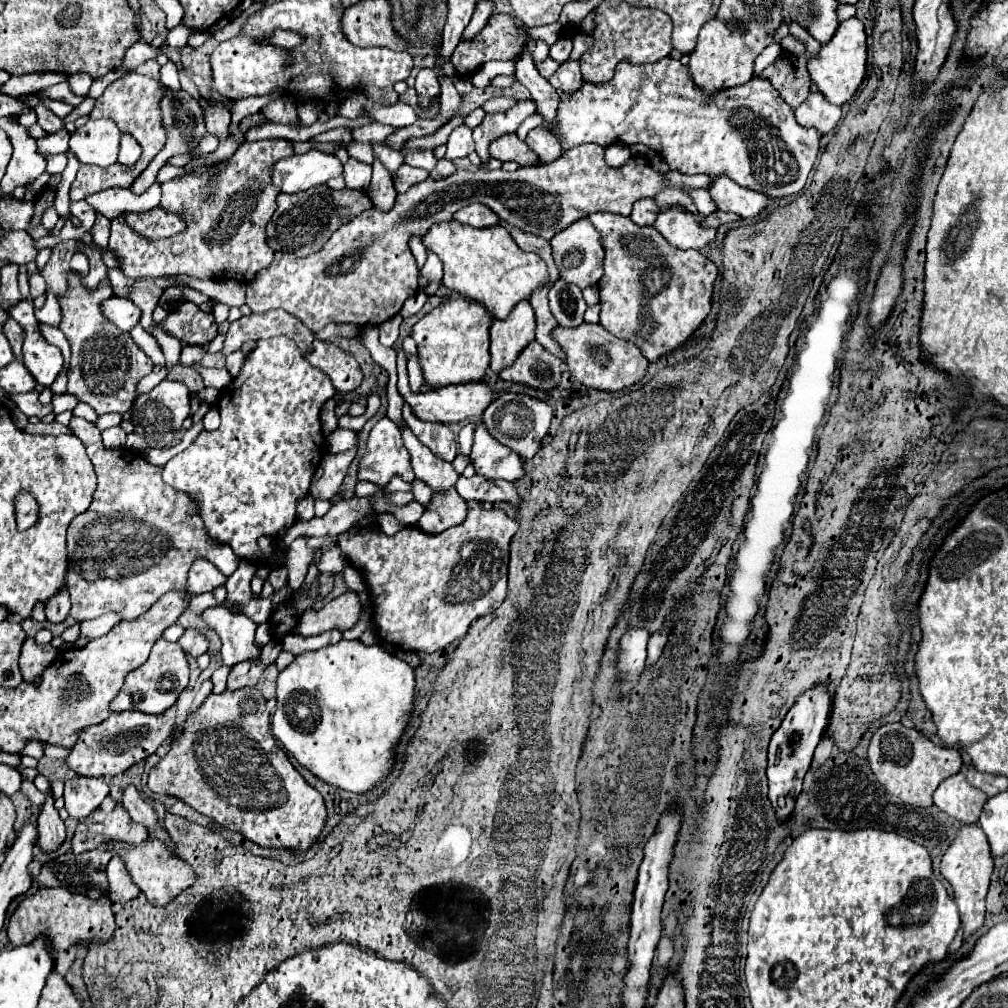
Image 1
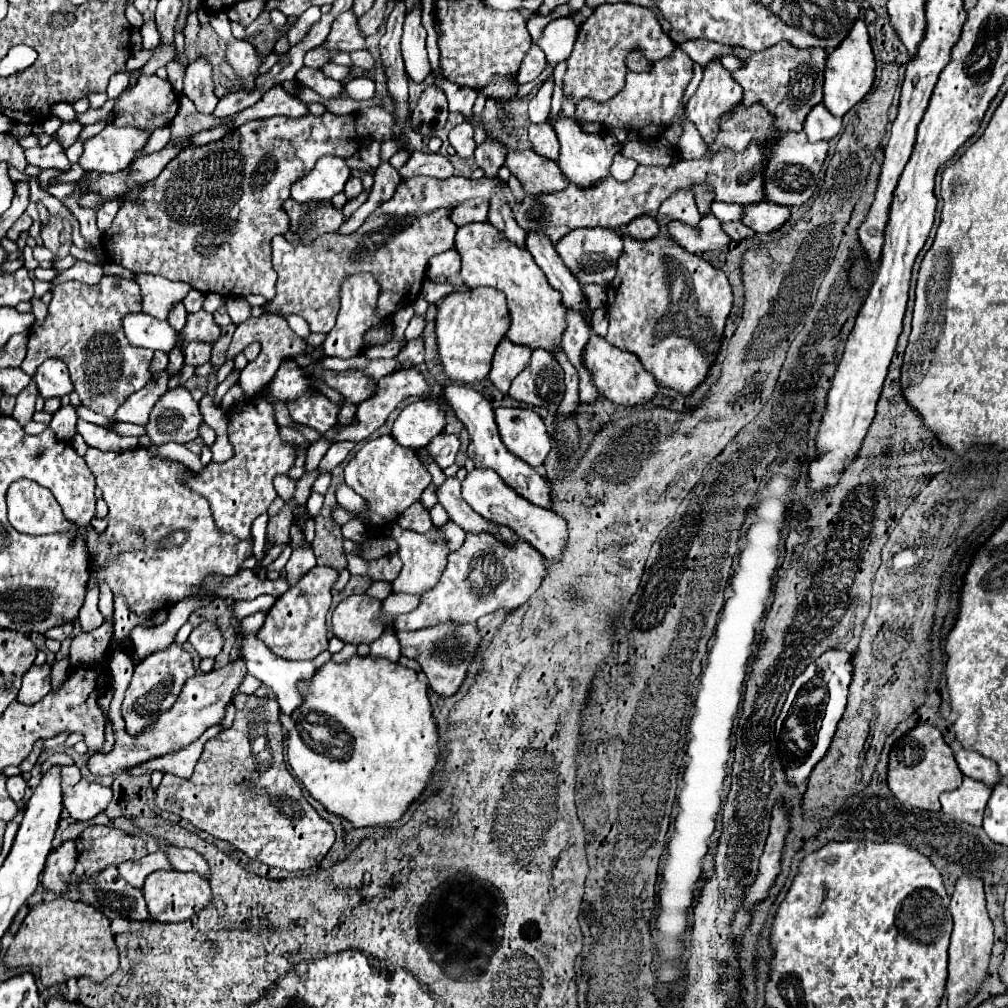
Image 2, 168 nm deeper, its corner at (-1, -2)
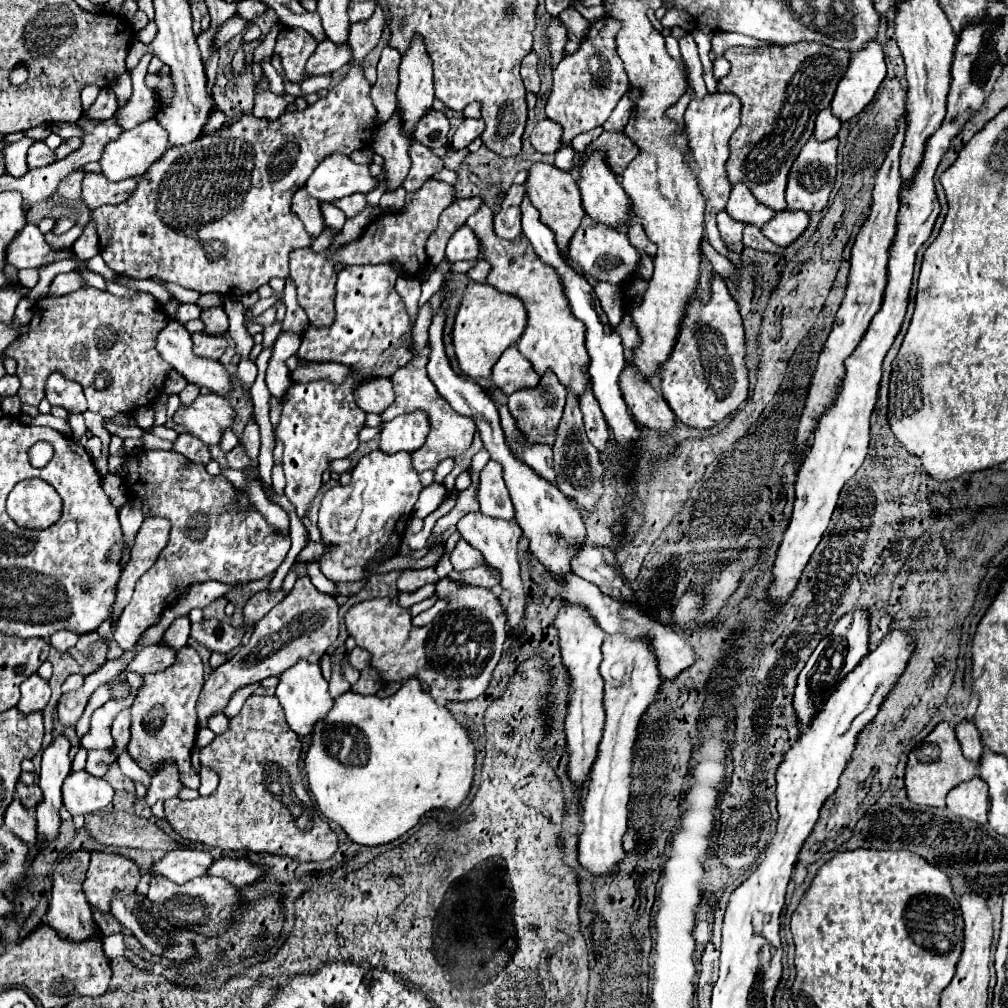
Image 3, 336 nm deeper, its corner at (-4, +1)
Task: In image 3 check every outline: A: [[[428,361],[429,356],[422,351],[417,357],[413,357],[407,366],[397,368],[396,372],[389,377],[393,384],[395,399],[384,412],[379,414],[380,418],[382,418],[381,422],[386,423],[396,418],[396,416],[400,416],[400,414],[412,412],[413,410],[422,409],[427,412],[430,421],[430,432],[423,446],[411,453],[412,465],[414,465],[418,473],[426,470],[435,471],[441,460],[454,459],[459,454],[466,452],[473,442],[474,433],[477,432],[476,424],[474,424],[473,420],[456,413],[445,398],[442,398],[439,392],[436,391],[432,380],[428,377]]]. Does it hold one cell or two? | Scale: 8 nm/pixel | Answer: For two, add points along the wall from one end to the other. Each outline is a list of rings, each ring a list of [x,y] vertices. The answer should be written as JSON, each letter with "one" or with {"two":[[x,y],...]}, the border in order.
{"A":"one"}

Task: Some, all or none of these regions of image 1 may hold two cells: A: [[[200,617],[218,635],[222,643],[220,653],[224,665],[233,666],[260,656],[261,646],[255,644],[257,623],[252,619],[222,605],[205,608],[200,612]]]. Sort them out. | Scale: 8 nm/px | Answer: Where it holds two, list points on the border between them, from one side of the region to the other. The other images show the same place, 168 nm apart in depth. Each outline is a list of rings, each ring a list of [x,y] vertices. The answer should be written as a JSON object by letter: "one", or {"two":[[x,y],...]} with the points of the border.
{"A":"one"}

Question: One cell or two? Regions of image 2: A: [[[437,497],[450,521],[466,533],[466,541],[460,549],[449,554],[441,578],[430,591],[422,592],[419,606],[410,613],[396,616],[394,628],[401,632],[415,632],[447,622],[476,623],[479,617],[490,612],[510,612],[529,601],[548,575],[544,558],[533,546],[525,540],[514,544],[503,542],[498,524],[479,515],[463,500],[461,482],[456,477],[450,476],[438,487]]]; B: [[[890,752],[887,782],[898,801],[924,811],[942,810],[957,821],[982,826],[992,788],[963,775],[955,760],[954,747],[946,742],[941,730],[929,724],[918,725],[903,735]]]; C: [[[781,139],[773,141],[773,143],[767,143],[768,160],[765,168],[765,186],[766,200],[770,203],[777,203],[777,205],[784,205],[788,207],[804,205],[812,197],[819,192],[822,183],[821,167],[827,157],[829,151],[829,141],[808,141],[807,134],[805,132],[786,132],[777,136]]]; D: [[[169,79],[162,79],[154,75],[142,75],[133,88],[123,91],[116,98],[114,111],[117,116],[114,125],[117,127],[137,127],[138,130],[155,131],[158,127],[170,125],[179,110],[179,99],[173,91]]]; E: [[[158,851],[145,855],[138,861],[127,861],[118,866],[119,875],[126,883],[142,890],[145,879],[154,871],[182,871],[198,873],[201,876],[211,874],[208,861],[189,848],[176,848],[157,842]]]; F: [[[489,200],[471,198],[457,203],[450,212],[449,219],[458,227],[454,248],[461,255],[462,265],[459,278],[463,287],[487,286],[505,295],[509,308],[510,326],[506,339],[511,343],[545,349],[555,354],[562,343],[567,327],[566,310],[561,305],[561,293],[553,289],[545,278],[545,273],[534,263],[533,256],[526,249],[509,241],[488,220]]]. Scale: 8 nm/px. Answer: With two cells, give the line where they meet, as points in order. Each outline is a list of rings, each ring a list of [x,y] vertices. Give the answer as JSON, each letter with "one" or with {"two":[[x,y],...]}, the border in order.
{"A":{"two":[[466,534],[477,534],[483,531],[502,542]]},"B":{"two":[[963,775],[956,787],[945,790],[939,796],[942,809]]},"C":"one","D":"one","E":{"two":[[158,849],[162,849],[167,854],[174,869]]},"F":{"two":[[488,220],[468,222],[458,228]]}}

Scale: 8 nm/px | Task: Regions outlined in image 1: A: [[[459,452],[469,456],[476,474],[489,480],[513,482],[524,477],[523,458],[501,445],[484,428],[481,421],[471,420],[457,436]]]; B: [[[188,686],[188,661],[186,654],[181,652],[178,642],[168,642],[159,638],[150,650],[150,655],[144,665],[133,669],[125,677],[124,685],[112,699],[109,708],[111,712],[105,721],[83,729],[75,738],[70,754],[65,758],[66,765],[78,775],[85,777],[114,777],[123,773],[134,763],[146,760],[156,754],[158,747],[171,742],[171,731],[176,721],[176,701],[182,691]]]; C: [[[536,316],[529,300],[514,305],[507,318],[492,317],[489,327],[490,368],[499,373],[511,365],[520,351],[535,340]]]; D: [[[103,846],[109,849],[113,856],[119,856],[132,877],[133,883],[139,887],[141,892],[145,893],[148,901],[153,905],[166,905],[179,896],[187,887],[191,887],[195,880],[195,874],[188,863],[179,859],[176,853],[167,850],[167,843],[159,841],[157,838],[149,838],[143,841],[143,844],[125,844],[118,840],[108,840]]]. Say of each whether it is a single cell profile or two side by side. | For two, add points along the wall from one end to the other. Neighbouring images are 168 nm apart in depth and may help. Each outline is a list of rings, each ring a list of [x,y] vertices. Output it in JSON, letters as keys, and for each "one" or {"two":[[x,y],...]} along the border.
{"A":{"two":[[477,421],[472,439],[469,456]]},"B":{"two":[[175,705],[158,713],[146,713],[135,709],[111,711]]},"C":"one","D":"one"}

